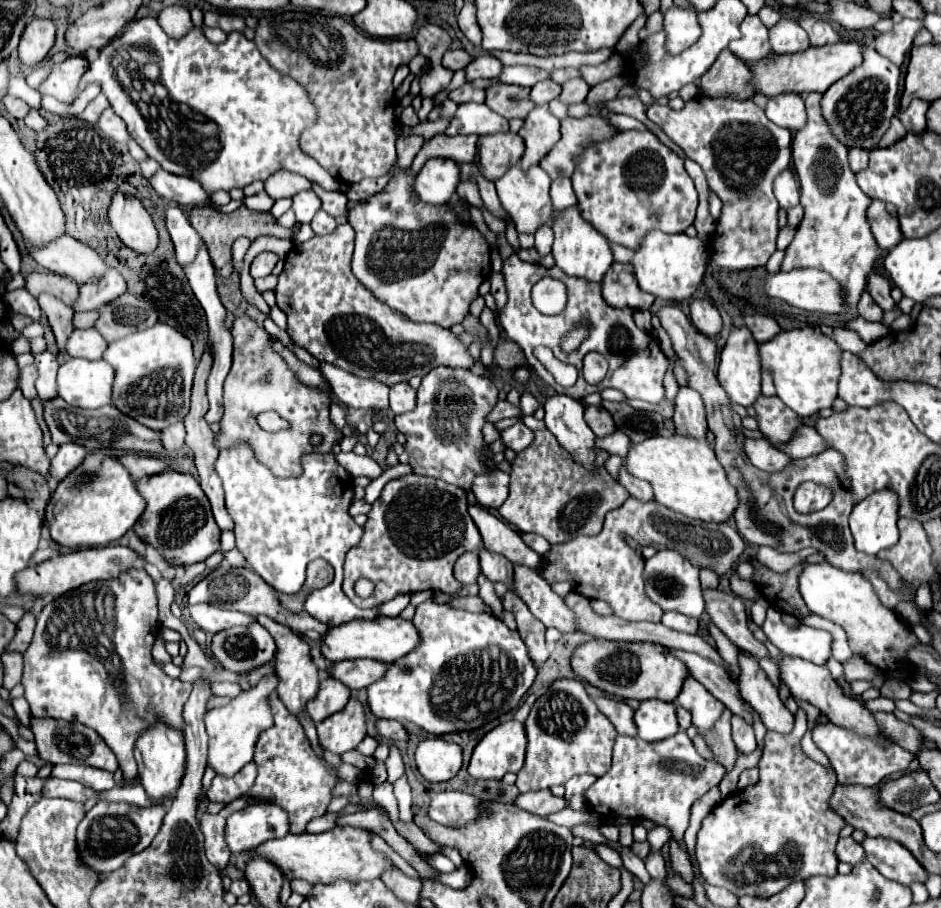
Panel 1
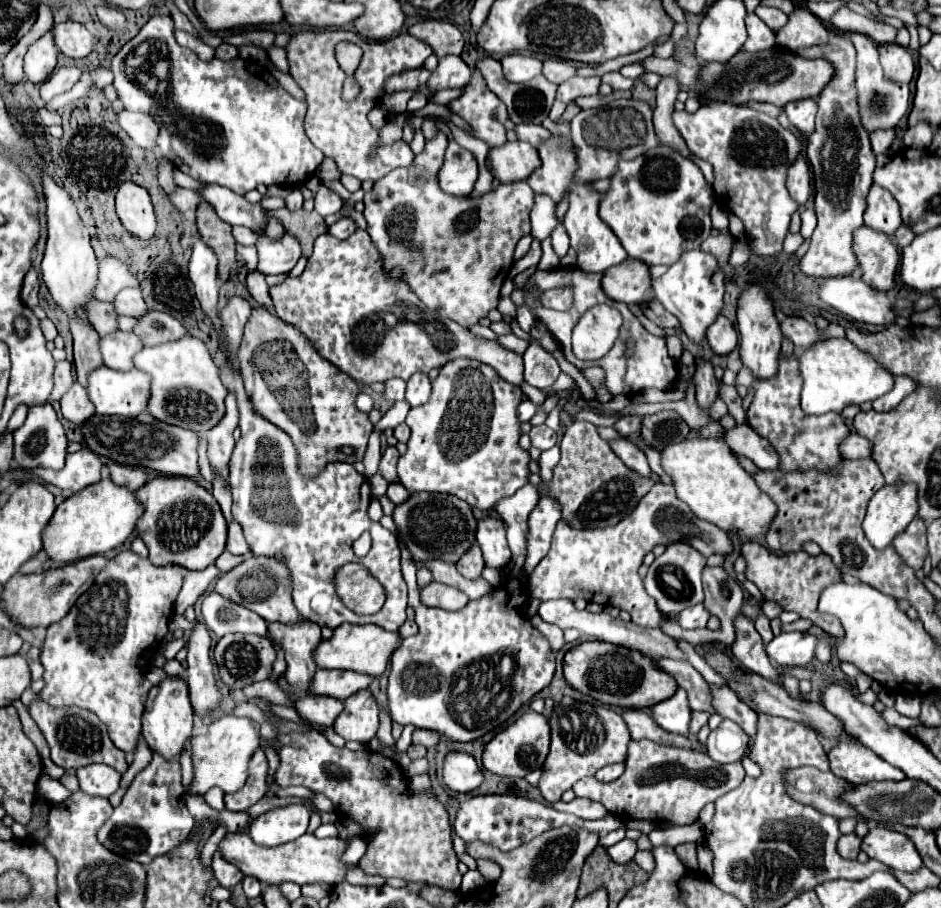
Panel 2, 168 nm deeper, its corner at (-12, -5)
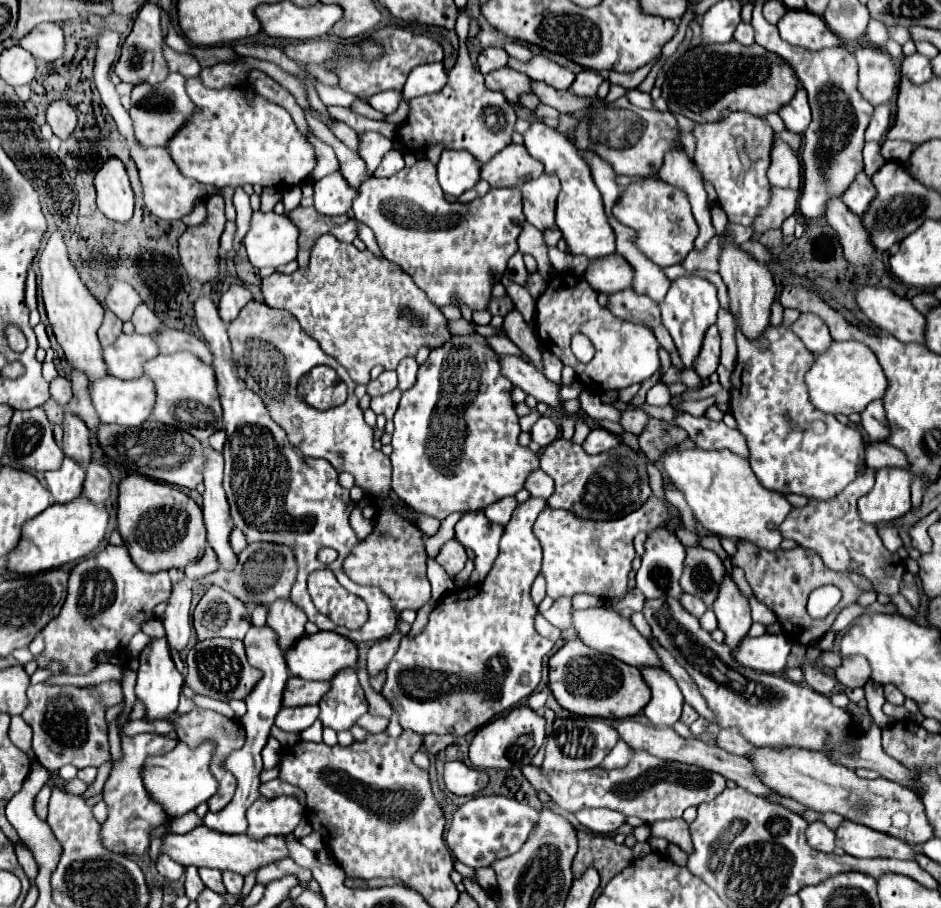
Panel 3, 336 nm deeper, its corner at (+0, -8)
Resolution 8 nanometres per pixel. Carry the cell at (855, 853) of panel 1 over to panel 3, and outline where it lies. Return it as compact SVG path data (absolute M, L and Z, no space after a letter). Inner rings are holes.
M822 821L810 823L808 827L808 843L814 849L820 849L824 853L832 853L836 847L836 833L832 829L828 829Z

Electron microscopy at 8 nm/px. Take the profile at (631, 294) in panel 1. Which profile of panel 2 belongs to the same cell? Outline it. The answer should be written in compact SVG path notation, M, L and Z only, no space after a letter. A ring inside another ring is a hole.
M626 258L616 268L612 266L602 278L602 288L612 300L624 304L642 304L654 298L648 264L634 258Z

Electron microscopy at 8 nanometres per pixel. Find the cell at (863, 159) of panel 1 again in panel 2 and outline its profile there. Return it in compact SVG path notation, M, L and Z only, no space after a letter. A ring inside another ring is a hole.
M892 128L892 130L874 130L874 132L870 134L874 154L882 154L884 150L888 150L894 138L896 138L896 130L894 130L894 128Z

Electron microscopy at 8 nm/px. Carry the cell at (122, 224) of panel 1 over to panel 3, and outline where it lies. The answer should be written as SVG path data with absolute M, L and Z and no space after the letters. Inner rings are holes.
M110 157L94 177L98 209L112 221L128 223L134 215L134 193L120 159Z

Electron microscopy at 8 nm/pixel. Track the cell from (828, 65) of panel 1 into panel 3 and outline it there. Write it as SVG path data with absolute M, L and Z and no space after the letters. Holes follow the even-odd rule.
M728 41L728 45L700 45L678 57L672 63L672 69L668 69L666 83L662 85L662 97L666 99L668 109L672 113L686 115L692 121L718 121L718 117L724 117L724 113L732 111L750 111L752 115L758 117L770 111L778 111L794 97L796 89L798 89L796 73L788 63L782 63L782 57L766 51L756 43L744 47L738 41Z

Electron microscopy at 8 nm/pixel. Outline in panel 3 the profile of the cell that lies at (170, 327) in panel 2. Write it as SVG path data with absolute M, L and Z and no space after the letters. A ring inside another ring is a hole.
M162 327L154 335L154 339L156 339L156 345L158 345L160 353L164 353L164 355L176 353L176 351L192 351L204 363L208 363L208 365L212 363L212 353L208 353L208 347L200 337L194 337L194 335L184 333L184 331Z

